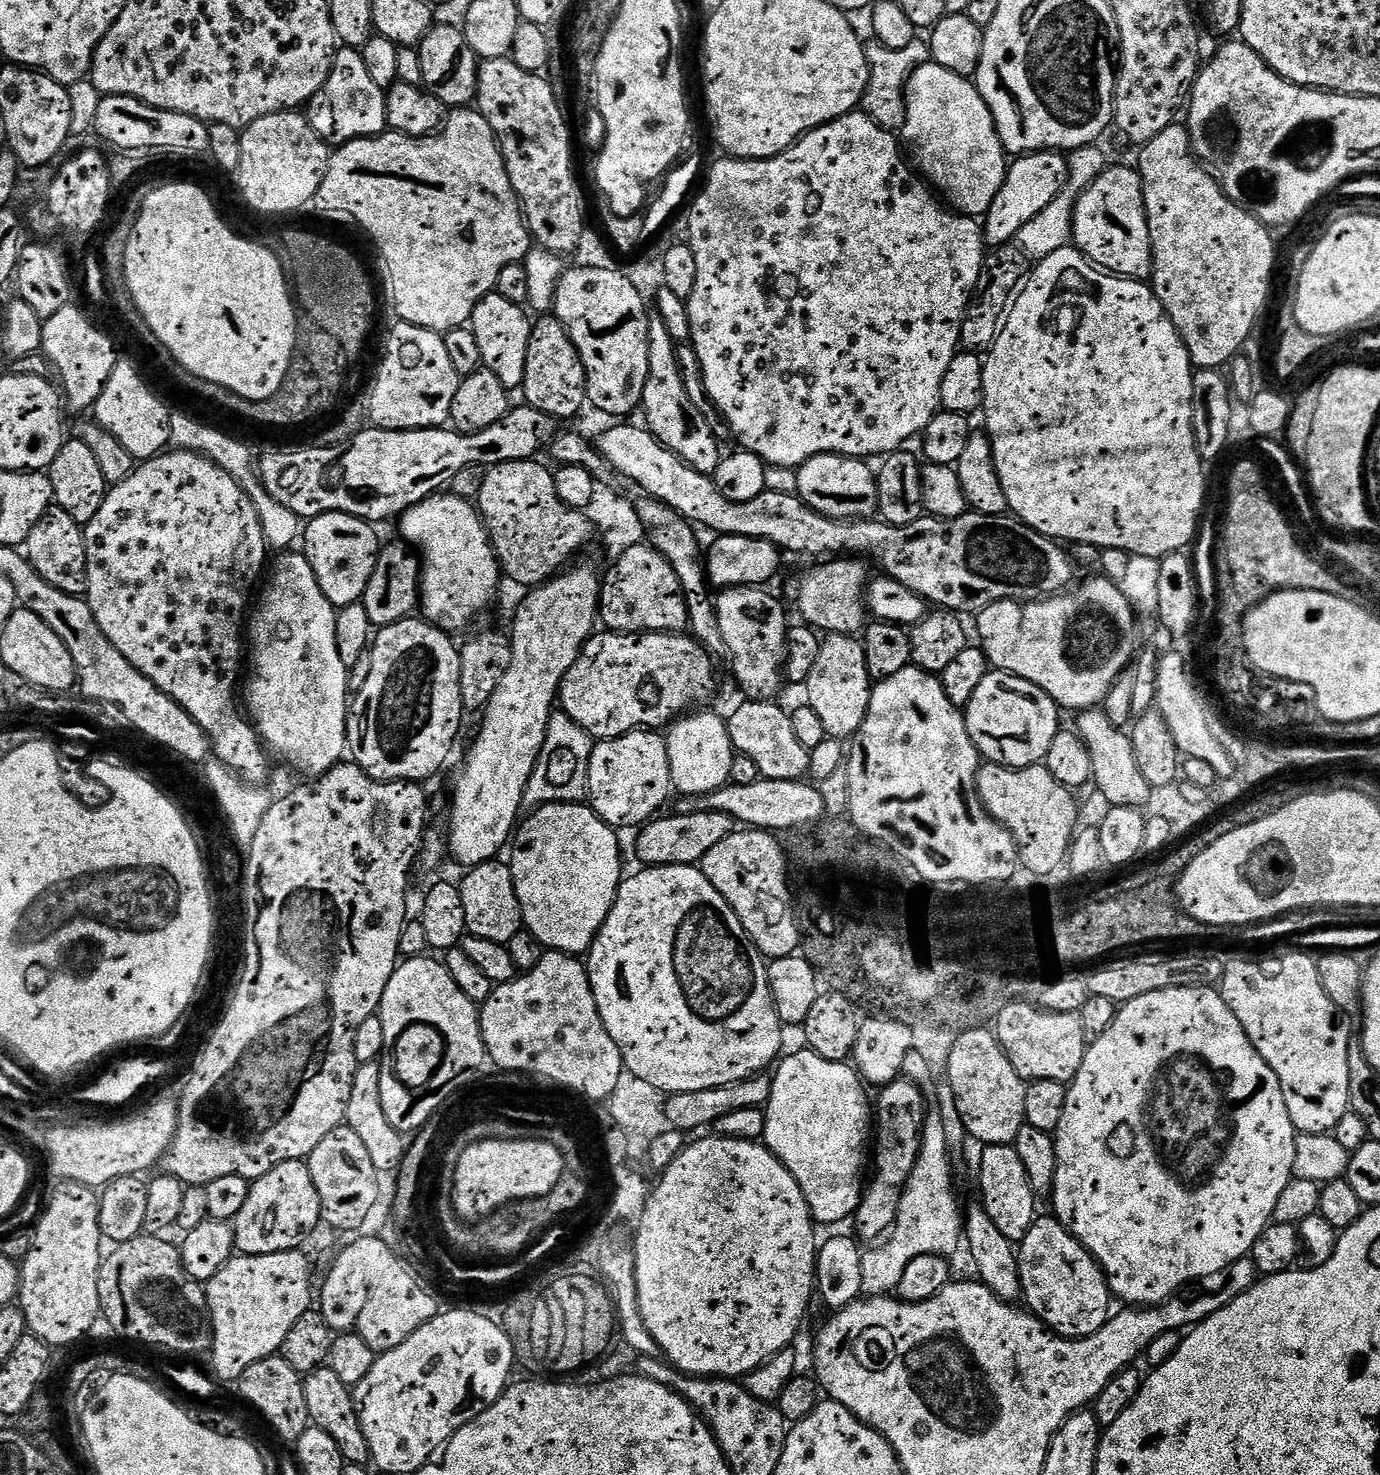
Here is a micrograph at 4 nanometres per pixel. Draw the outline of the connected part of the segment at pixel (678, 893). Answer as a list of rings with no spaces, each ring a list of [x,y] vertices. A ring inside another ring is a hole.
[[[675,864],[661,868],[645,867],[640,871],[644,872],[636,872],[633,876],[625,875],[621,879],[614,906],[610,910],[602,930],[596,935],[596,941],[592,943],[586,953],[586,967],[590,986],[594,990],[594,1002],[598,1006],[598,1014],[602,1018],[610,1038],[614,1038],[614,1046],[618,1046],[618,1050],[622,1054],[625,1069],[636,1074],[638,1078],[642,1078],[643,1082],[663,1094],[710,1090],[745,1080],[751,1076],[759,1076],[768,1070],[768,1067],[771,1069],[781,1055],[780,1047],[784,1044],[785,1029],[781,1025],[770,994],[768,964],[765,957],[761,956],[759,950],[752,944],[752,939],[746,934],[742,922],[738,922],[738,914],[734,914],[734,910],[726,902],[726,898],[722,898],[722,894],[718,894],[718,890],[714,890],[714,886],[699,867],[691,864]]]

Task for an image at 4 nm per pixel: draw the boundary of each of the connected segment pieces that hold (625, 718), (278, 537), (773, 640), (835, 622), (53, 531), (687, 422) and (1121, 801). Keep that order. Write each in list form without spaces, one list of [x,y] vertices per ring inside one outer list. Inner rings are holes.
[[[604,630],[593,634],[584,643],[578,662],[570,666],[560,684],[558,704],[596,742],[617,740],[620,736],[641,730],[664,730],[685,714],[711,705],[708,703],[716,692],[716,668],[712,661],[713,654],[688,634],[645,632],[636,635]]]
[[[173,411],[169,415],[169,420],[171,422],[169,445],[179,451],[198,452],[206,456],[208,460],[214,461],[220,469],[226,470],[238,482],[240,488],[243,489],[250,500],[254,502],[262,522],[264,540],[267,541],[269,547],[273,551],[278,550],[277,552],[284,552],[293,547],[296,537],[301,535],[302,532],[301,517],[298,517],[293,511],[287,510],[269,494],[256,473],[254,456],[252,460],[249,448],[244,443],[224,434],[222,431],[206,426],[185,416],[182,412]]]
[[[763,587],[755,588],[726,588],[715,597],[715,607],[718,625],[721,626],[725,638],[727,655],[732,656],[732,672],[740,683],[740,688],[745,692],[748,700],[775,701],[780,687],[785,687],[786,677],[784,674],[784,662],[788,650],[788,629],[790,621],[784,613],[784,608],[771,596],[764,592]]]
[[[832,558],[820,562],[797,584],[788,588],[788,596],[796,600],[796,608],[805,625],[834,636],[856,636],[866,627],[866,585],[869,583],[868,568],[860,558]]]
[[[55,506],[49,508],[48,514],[42,517],[40,524],[34,526],[34,530],[30,530],[30,538],[22,548],[29,562],[34,566],[34,570],[38,570],[38,574],[42,574],[42,578],[46,578],[46,582],[50,582],[50,586],[54,586],[54,590],[62,590],[62,594],[70,594],[71,596],[87,597],[88,567],[86,566],[84,529],[81,524],[74,522],[74,518],[70,518],[70,514],[66,514],[66,510]]]
[[[652,314],[648,317],[648,377],[644,387],[642,401],[643,423],[662,442],[662,446],[669,448],[682,462],[694,466],[702,474],[711,476],[718,470],[722,459],[721,441],[716,439],[716,433],[706,422],[704,410],[690,400],[686,385],[682,382],[682,370],[676,353],[678,343],[670,336],[660,315]]]
[[[1084,710],[1077,716],[1080,717],[1074,724],[1074,730],[1082,738],[1086,750],[1090,750],[1094,788],[1109,800],[1107,803],[1113,808],[1143,809],[1153,788],[1150,782],[1146,782],[1142,770],[1138,770],[1138,758],[1134,758],[1131,735],[1116,728],[1102,710]]]

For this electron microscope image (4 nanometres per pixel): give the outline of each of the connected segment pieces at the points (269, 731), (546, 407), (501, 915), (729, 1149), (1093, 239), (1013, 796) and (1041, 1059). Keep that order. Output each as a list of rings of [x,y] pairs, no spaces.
[[[303,554],[290,555],[279,557],[280,565],[272,576],[272,585],[265,590],[256,613],[254,608],[250,616],[252,669],[246,672],[248,689],[245,692],[243,689],[242,700],[267,751],[275,759],[277,756],[285,760],[294,771],[301,772],[304,778],[315,778],[323,776],[346,756],[350,711],[349,668],[338,655],[337,609],[333,608],[326,594],[322,594],[322,586],[318,586],[318,578],[314,578],[314,570],[307,558]]]
[[[540,318],[532,325],[530,346],[526,350],[523,392],[528,399],[525,400],[527,407],[536,408],[553,418],[576,416],[580,412],[580,407],[585,407],[588,379],[584,373],[584,363],[570,334],[555,318]]]
[[[499,859],[487,860],[485,864],[469,867],[458,887],[462,894],[462,910],[466,910],[467,935],[506,946],[514,934],[522,931],[522,917],[511,867],[507,863],[500,863]]]
[[[708,1134],[705,1140],[696,1140],[692,1145],[681,1147],[671,1164],[663,1169],[664,1177],[651,1189],[645,1202],[645,1212],[638,1221],[636,1232],[636,1293],[642,1322],[659,1346],[663,1359],[678,1372],[693,1378],[743,1378],[761,1366],[782,1349],[793,1343],[808,1316],[808,1303],[816,1292],[816,1240],[817,1225],[812,1211],[802,1194],[802,1186],[786,1170],[784,1163],[763,1143],[755,1140],[736,1140],[733,1137]]]
[[[1105,167],[1104,173],[1076,199],[1071,243],[1097,268],[1113,276],[1151,281],[1152,243],[1144,205],[1144,183],[1135,167]]]
[[[984,762],[976,775],[976,789],[987,812],[1007,828],[1019,845],[1021,865],[1038,875],[1056,874],[1060,867],[1065,867],[1068,849],[1071,848],[1072,838],[1081,823],[1080,812],[1076,809],[1075,798],[1072,797],[1075,796],[1073,789],[1062,786],[1062,782],[1058,782],[1058,778],[1050,774],[1048,767],[1039,763],[1032,764],[1029,768],[1007,768],[1005,764]]]
[[[1017,1002],[1006,1006],[994,1021],[994,1031],[1006,1058],[1010,1058],[1014,1070],[1018,1070],[1025,1082],[1049,1080],[1068,1084],[1078,1074],[1090,1043],[1082,1030],[1079,1012],[1045,1011],[1035,1003]]]

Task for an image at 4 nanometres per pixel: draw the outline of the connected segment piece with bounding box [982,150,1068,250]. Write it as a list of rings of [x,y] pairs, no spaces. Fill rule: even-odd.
[[[1059,150],[1029,152],[1015,157],[1008,165],[994,202],[990,202],[990,210],[982,217],[985,245],[995,250],[1013,243],[1022,226],[1026,226],[1030,218],[1038,218],[1038,214],[1042,214],[1042,210],[1046,210],[1046,206],[1058,198],[1060,189],[1066,186],[1067,181],[1068,156]]]

